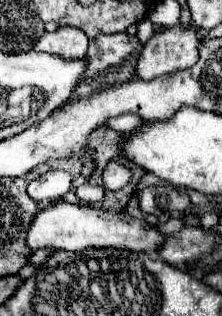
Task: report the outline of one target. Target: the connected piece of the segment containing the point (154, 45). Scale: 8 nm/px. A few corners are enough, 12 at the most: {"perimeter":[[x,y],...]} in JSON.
{"perimeter":[[181,24],[155,34],[137,62],[153,80],[191,68],[199,40]]}

